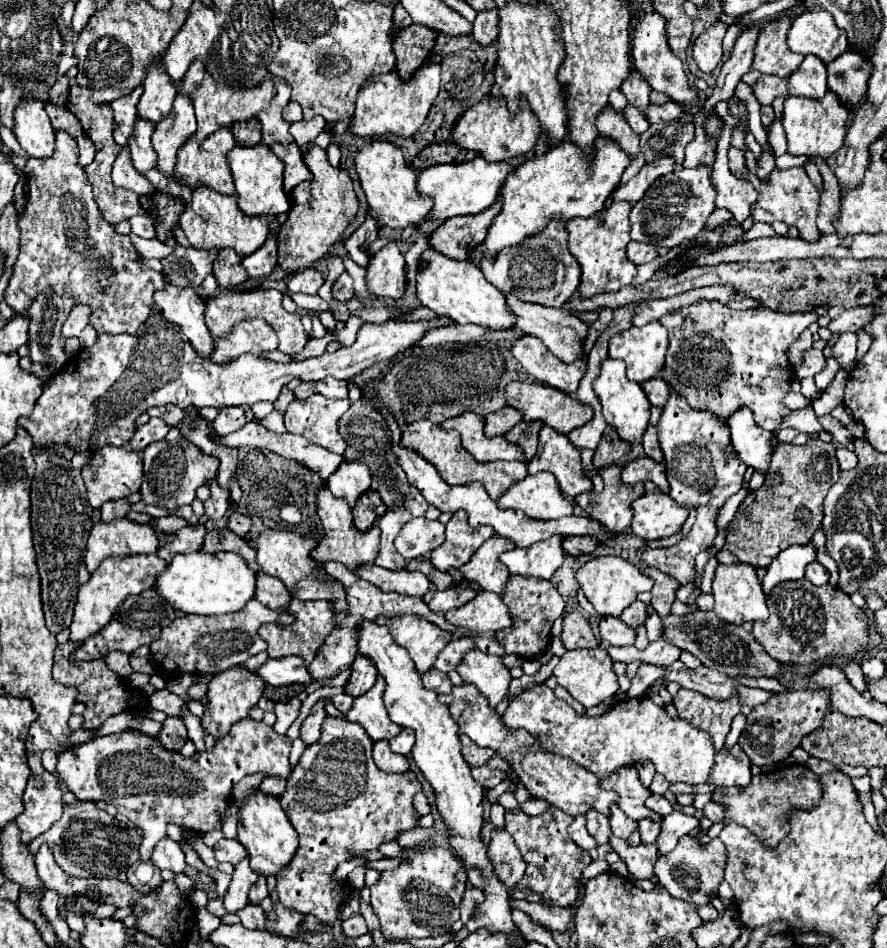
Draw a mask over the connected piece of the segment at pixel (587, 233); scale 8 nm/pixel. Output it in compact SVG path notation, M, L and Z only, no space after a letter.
M612 202L608 208L590 218L572 218L566 222L566 230L570 234L568 248L582 268L582 282L578 290L584 298L600 292L616 292L630 284L636 276L636 266L626 258L626 244L630 242L630 208L632 204L628 202Z

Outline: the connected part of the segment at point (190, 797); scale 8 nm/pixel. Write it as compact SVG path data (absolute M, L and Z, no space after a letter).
M244 718L236 722L230 732L216 742L212 752L202 752L194 754L192 758L184 758L182 754L172 754L164 752L160 748L160 742L152 736L146 734L134 734L130 730L118 732L118 734L108 734L108 736L98 736L92 738L78 748L70 748L58 756L56 770L62 778L62 782L68 786L68 790L78 798L78 800L90 800L90 802L106 802L114 804L118 814L134 822L144 830L142 834L142 844L140 844L140 858L150 860L152 848L156 846L158 840L166 836L166 826L174 822L176 826L182 826L186 830L204 834L208 830L220 828L222 826L222 814L228 808L228 800L232 794L232 786L242 780L244 776L256 774L256 772L266 772L268 776L282 776L287 779L291 773L290 763L290 742L286 736L280 736L274 732L274 728L266 726L264 722L256 722L252 718Z

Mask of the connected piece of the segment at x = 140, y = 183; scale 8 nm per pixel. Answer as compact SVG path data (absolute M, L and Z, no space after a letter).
M124 146L120 150L120 154L112 166L112 182L118 188L126 188L136 194L152 194L154 192L154 186L148 182L148 178L144 174L136 172L136 168L132 166L128 146Z

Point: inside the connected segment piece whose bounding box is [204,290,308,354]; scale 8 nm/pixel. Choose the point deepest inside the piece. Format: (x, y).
(222, 311)

